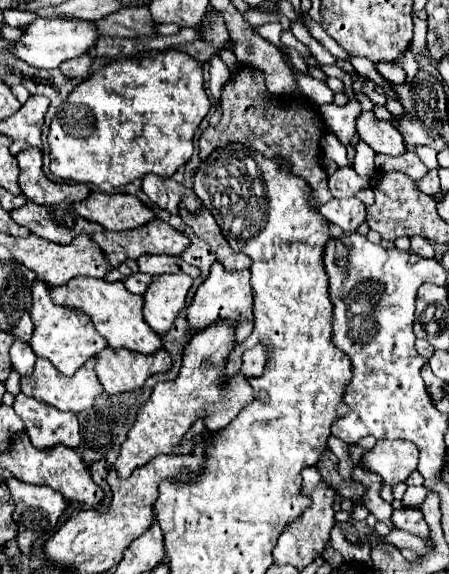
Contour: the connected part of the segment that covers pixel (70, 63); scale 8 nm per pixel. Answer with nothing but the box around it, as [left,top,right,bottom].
[60,54,92,78]

